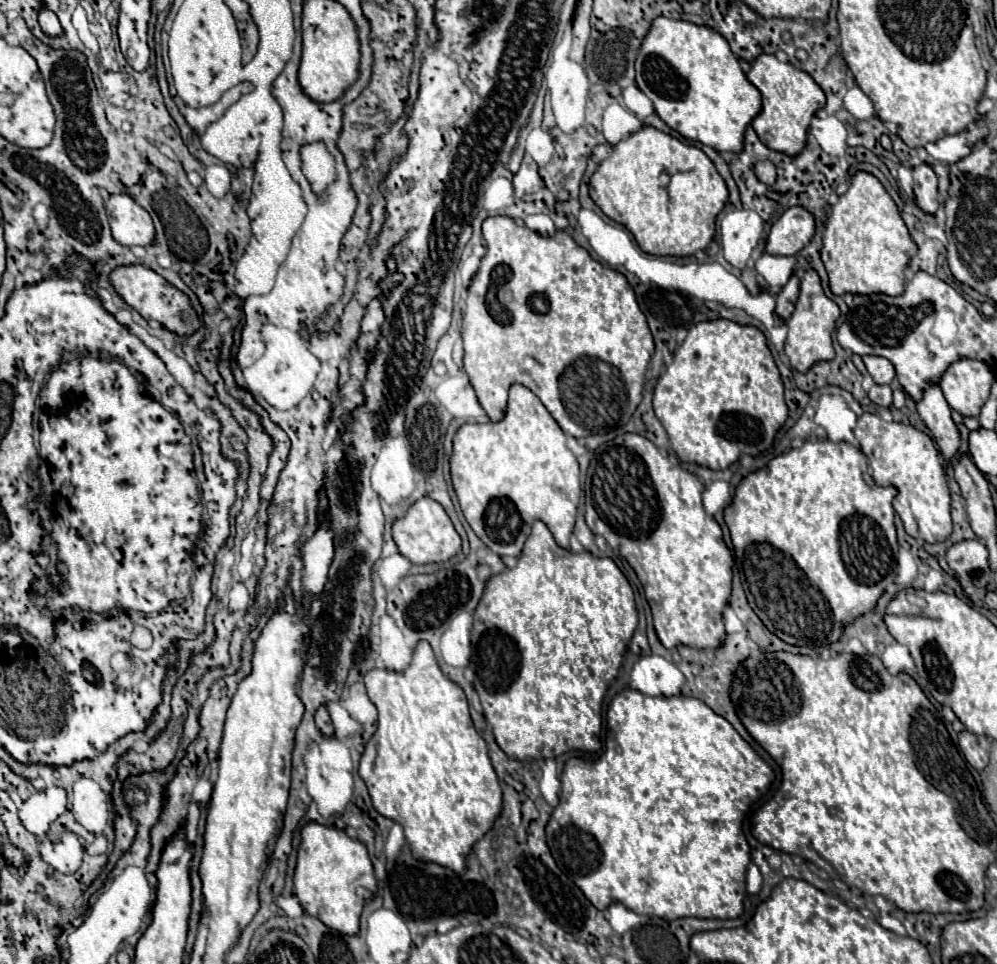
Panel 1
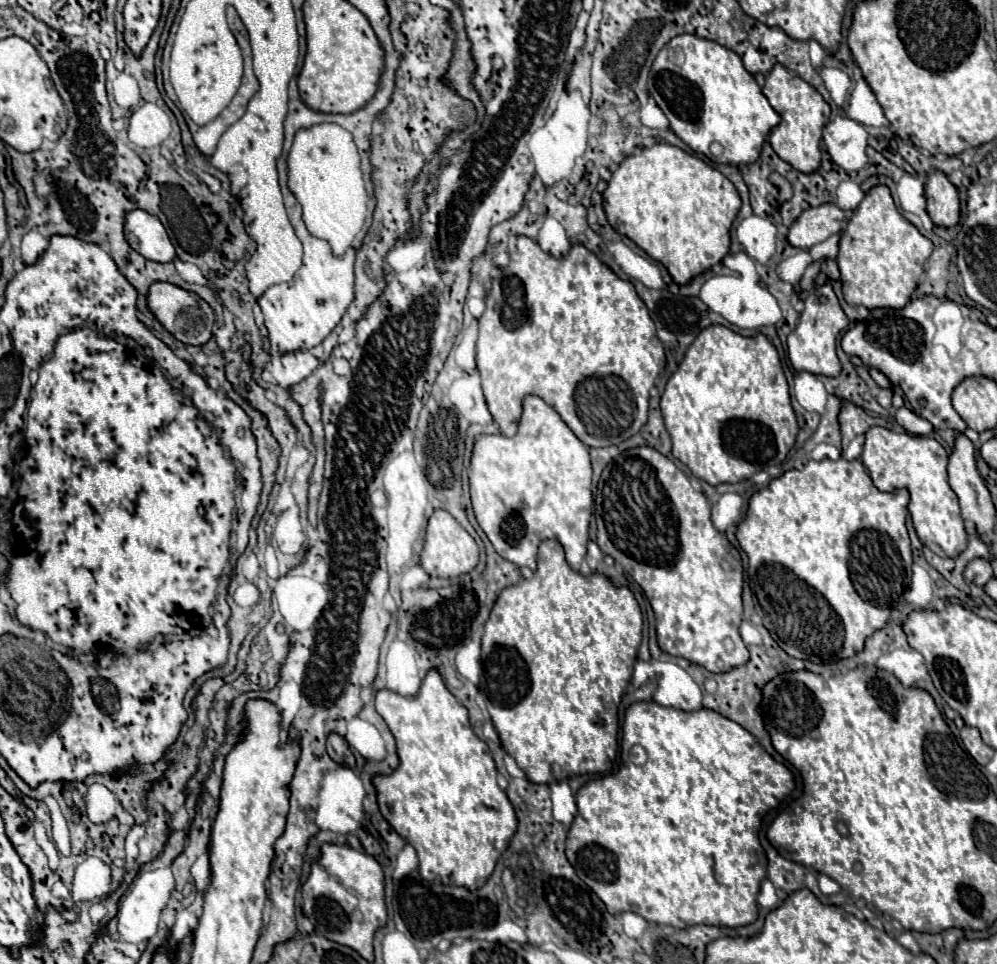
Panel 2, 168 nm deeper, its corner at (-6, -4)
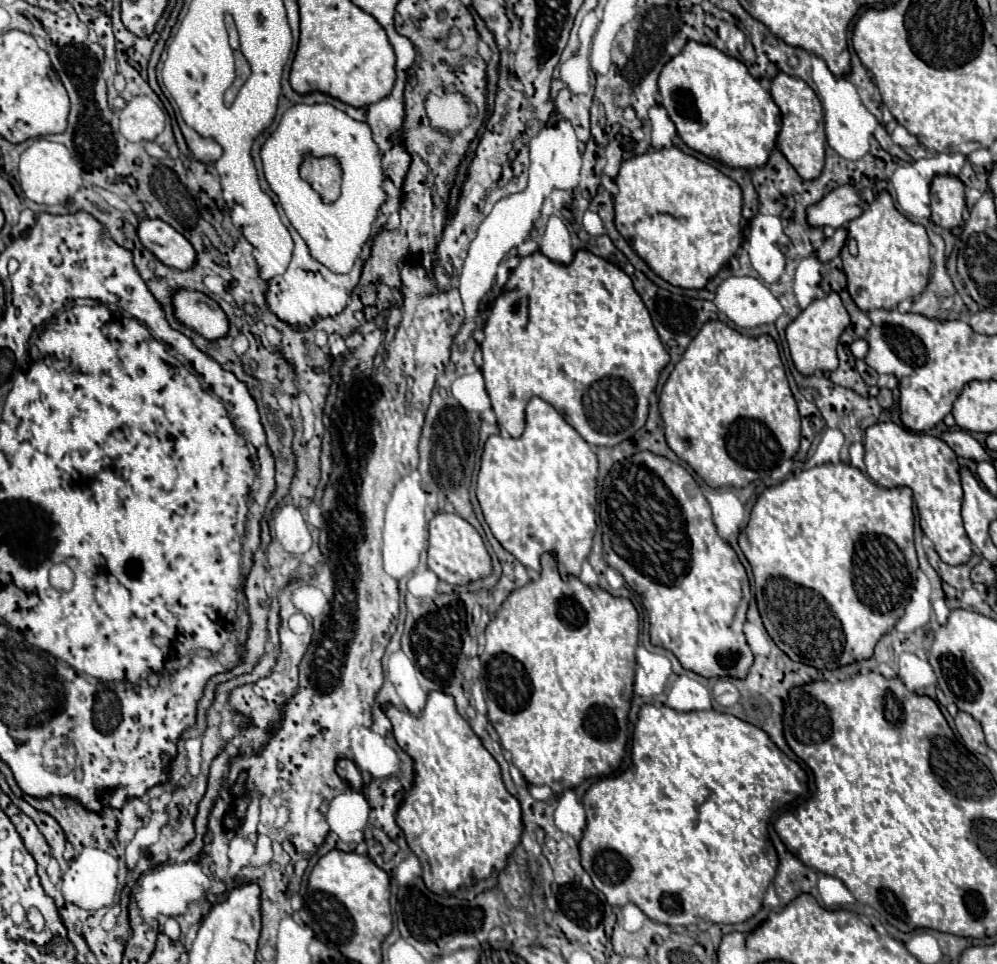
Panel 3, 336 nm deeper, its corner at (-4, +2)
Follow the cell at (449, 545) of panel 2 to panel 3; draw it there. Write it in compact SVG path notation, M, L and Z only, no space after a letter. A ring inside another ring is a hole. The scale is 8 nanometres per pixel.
M438 513L430 521L430 545L428 545L428 567L446 583L466 585L470 581L484 579L492 573L492 559L480 533L462 517L454 513Z

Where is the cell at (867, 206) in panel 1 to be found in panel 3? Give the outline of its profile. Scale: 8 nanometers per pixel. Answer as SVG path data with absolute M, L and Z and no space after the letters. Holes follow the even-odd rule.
M888 191L878 193L876 201L848 223L848 231L858 243L858 257L852 257L846 249L842 249L840 257L848 277L848 291L864 313L872 309L896 309L900 301L908 297L916 299L926 289L932 265L926 229L900 213Z

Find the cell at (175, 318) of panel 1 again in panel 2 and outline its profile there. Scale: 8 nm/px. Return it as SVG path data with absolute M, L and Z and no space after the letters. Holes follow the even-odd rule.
M152 283L146 295L146 301L154 317L184 345L204 345L212 337L214 313L210 305L204 299L200 299L196 293L184 291L172 283Z

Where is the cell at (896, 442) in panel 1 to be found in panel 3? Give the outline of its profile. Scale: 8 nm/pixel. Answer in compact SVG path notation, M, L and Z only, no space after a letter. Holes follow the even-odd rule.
M876 423L866 429L866 473L880 487L910 487L920 513L920 527L934 541L934 549L948 565L964 565L972 557L972 543L964 531L960 505L962 483L956 453L938 437L912 433L896 423Z

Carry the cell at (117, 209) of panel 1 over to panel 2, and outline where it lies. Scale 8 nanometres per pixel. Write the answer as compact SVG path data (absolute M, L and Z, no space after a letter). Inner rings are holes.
M132 209L126 213L124 233L126 233L128 245L150 261L166 263L176 257L174 245L170 243L168 233L160 223L160 219L156 219L154 215L142 209Z

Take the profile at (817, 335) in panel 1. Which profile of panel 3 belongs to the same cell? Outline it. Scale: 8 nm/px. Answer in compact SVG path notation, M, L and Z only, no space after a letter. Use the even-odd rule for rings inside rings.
M828 293L824 299L810 303L788 327L786 341L790 347L792 361L802 375L812 375L814 371L834 371L838 367L836 347L844 329L850 325L848 311L844 309L838 293Z

